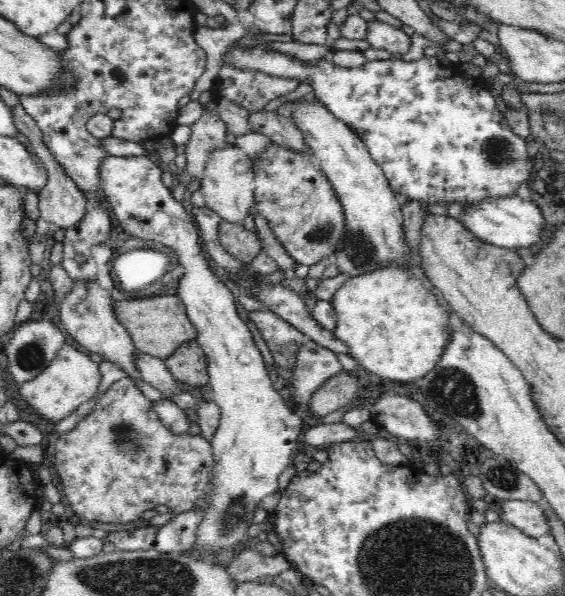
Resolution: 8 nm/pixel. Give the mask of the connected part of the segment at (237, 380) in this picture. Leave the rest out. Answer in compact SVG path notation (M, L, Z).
M143 155L133 157L105 157L99 167L99 178L103 182L113 217L129 235L157 241L165 247L171 247L177 255L179 267L182 267L181 281L177 287L177 296L186 307L189 321L196 329L196 342L201 346L207 358L208 383L213 397L211 398L221 410L220 424L215 436L210 440L214 455L214 464L210 471L210 492L206 500L209 506L204 509L204 518L196 531L196 540L191 547L193 551L215 553L219 549L231 551L242 542L250 542L247 529L253 523L257 503L263 497L279 490L279 475L291 463L291 453L297 447L297 438L301 437L306 423L299 418L292 406L285 404L279 394L279 386L266 362L257 348L246 322L241 320L237 308L238 302L231 291L213 274L213 265L205 257L199 244L199 233L193 225L190 209L186 202L177 202L171 190L163 184L160 165Z

